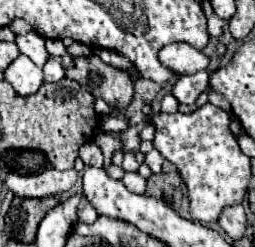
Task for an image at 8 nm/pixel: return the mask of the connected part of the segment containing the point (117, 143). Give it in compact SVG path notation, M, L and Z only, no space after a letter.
M106 133L99 134L95 139L95 143L104 155L104 168L111 164L114 152L123 145L120 140L111 137Z

